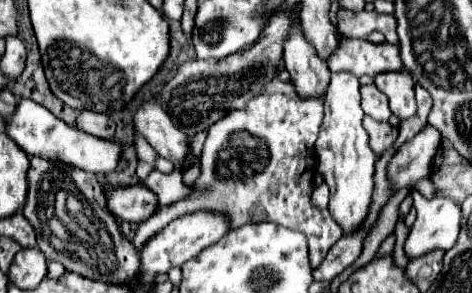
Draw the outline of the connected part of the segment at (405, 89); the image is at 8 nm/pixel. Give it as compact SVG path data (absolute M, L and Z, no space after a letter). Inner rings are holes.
M406 70L400 72L384 72L374 76L374 84L382 90L390 100L390 110L400 118L410 118L416 114L416 100L414 100L414 80Z

